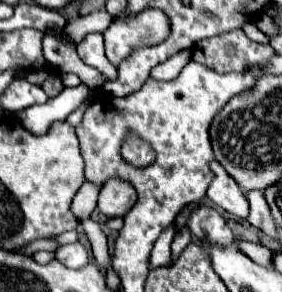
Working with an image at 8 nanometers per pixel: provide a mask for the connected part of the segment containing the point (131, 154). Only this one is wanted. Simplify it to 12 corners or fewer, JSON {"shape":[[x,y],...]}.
{"shape":[[132,134],[122,144],[122,158],[134,166],[154,160],[148,144]]}

